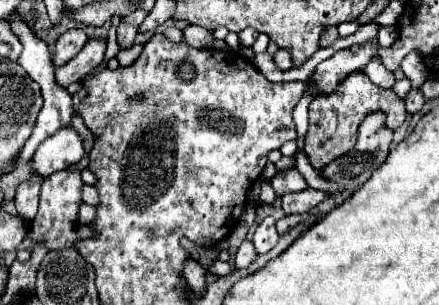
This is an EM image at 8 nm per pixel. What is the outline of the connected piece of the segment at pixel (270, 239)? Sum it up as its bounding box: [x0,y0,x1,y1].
[253,216,279,254]

